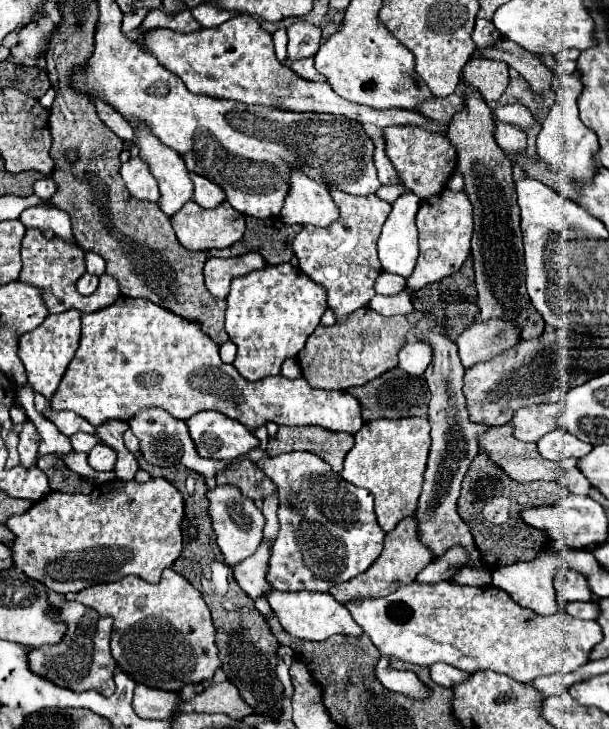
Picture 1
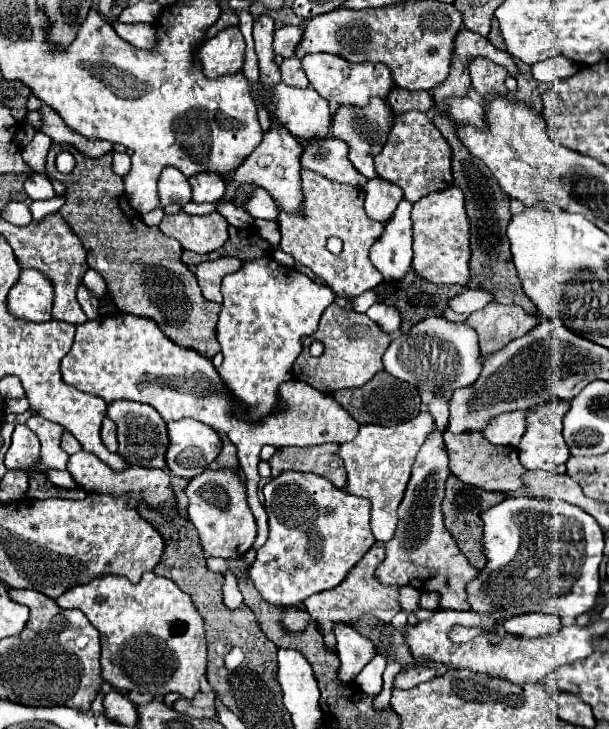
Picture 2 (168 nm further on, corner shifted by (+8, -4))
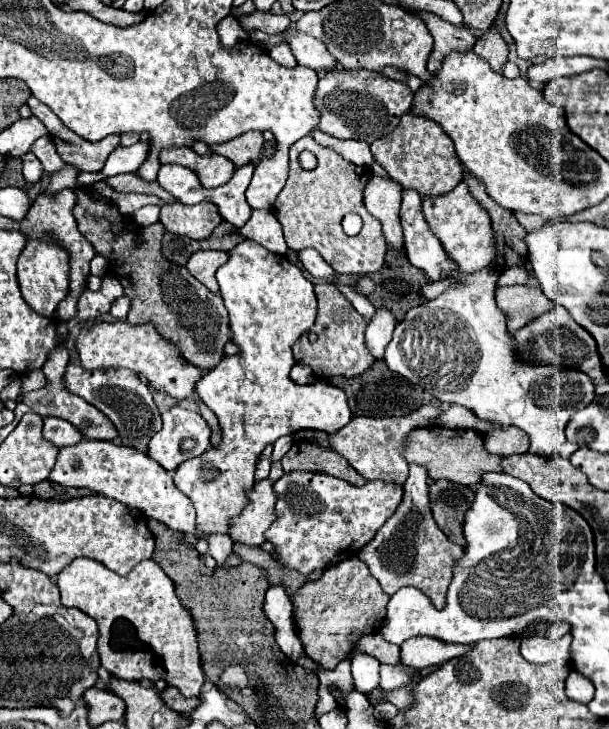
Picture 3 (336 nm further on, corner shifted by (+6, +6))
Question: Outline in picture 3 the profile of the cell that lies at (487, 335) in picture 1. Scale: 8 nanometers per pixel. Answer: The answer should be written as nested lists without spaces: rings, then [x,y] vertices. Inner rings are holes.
[[[527,285],[501,287],[495,293],[495,301],[497,307],[507,315],[507,331],[511,335],[555,307],[555,303],[549,297],[545,297],[545,293],[539,287]]]

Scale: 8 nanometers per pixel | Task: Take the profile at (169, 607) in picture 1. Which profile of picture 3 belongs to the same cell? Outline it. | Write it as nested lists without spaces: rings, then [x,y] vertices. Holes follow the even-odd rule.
[[[75,559],[69,567],[59,573],[57,579],[61,591],[61,603],[65,607],[77,607],[89,617],[93,617],[99,625],[99,643],[97,651],[101,657],[101,665],[117,679],[123,681],[159,681],[163,679],[167,685],[177,687],[185,697],[199,697],[199,689],[205,681],[197,645],[197,629],[195,621],[181,599],[175,593],[173,581],[165,575],[165,571],[151,559],[141,561],[137,569],[129,575],[121,577],[115,571],[107,569],[103,563],[95,559]]]

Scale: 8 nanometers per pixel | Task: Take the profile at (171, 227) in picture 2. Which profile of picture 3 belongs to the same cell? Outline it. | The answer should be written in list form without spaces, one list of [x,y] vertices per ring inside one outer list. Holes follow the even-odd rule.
[[[197,203],[197,205],[163,205],[159,221],[167,231],[175,235],[183,235],[195,241],[203,241],[213,233],[213,229],[223,221],[217,205],[213,203]]]

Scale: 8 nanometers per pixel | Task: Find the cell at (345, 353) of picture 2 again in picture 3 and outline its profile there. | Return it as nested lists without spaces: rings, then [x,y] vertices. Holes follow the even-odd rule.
[[[317,283],[315,293],[319,299],[319,311],[317,321],[313,329],[297,339],[293,345],[295,361],[301,365],[307,365],[313,369],[317,379],[329,379],[335,375],[341,377],[357,377],[365,373],[373,363],[375,357],[369,353],[365,345],[365,329],[367,321],[359,317],[359,313],[353,309],[353,305],[329,283]]]

